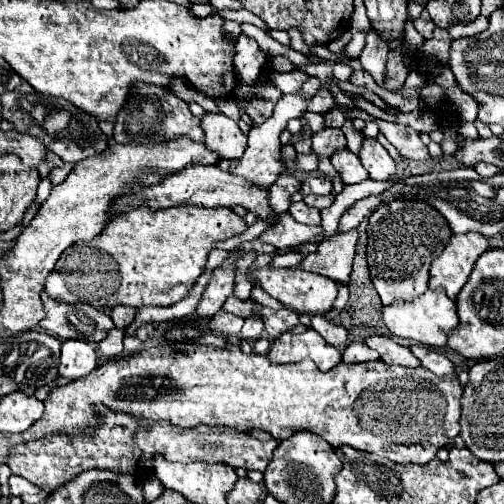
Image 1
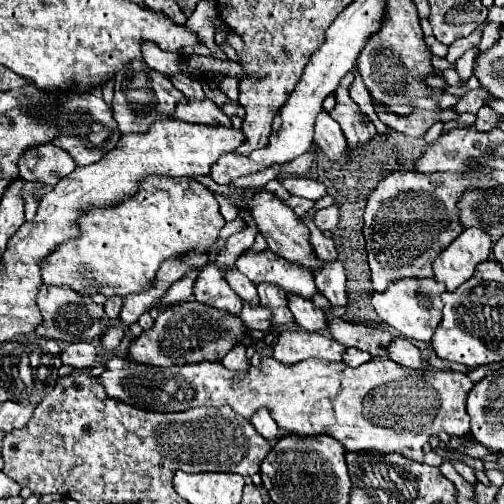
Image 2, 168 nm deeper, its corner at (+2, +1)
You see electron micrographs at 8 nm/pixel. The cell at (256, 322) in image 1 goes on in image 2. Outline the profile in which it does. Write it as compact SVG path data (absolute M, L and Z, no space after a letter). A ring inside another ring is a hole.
M233 268L231 272L227 272L225 280L227 280L227 284L243 298L243 302L249 302L249 304L257 304L257 302L259 302L257 288L255 288L239 270Z

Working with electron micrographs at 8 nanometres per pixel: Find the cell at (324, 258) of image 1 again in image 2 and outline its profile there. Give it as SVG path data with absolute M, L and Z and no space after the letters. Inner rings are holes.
M319 260L321 268L315 270L315 284L323 296L329 298L333 306L345 306L347 294L345 294L345 268L341 260Z

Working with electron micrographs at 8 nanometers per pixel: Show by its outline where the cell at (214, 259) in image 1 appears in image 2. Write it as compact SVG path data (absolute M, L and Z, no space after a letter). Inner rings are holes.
M201 270L191 272L189 276L185 276L185 280L179 280L177 284L173 284L173 288L169 288L169 292L165 294L165 300L161 300L161 304L157 304L159 310L163 310L165 306L173 306L175 302L183 302L187 298L191 298L193 294L193 284L197 280L197 276L201 274Z

